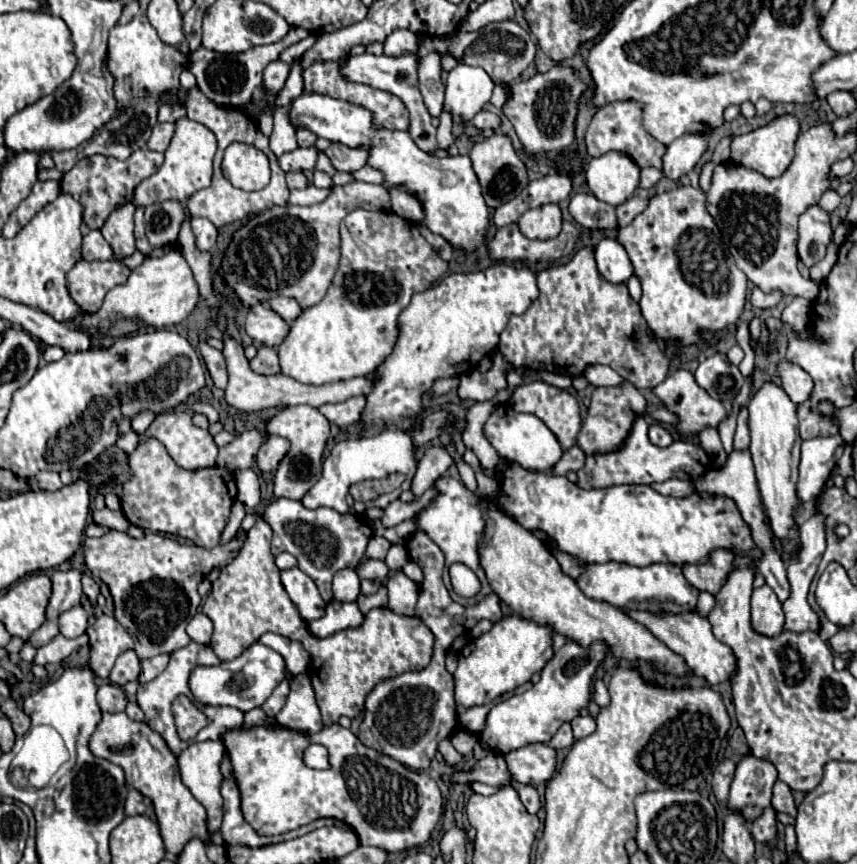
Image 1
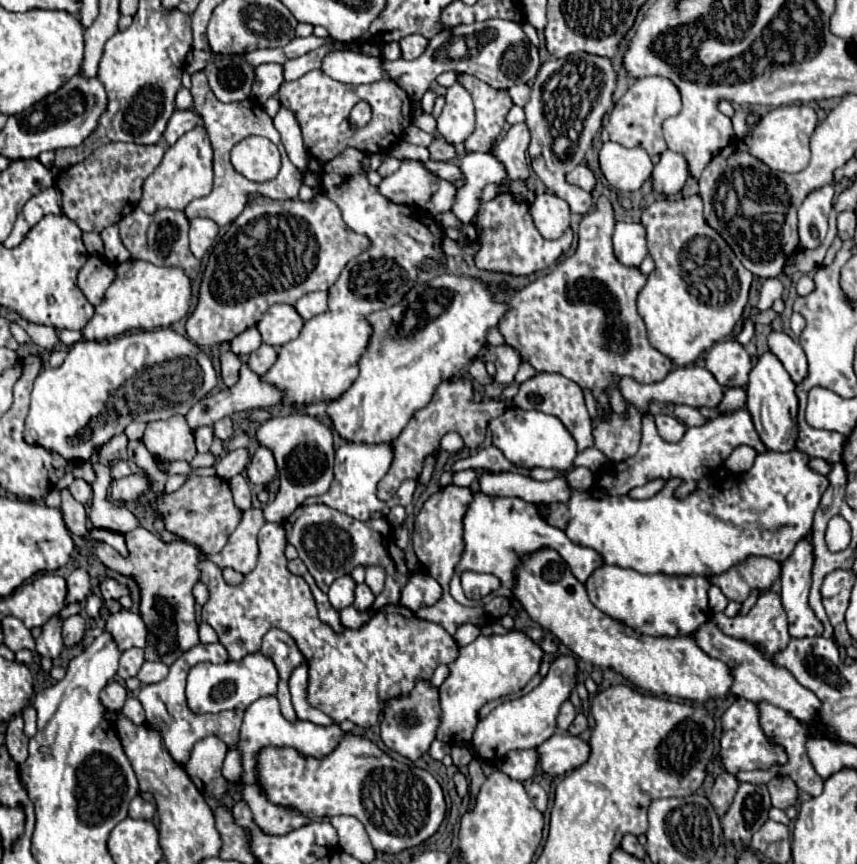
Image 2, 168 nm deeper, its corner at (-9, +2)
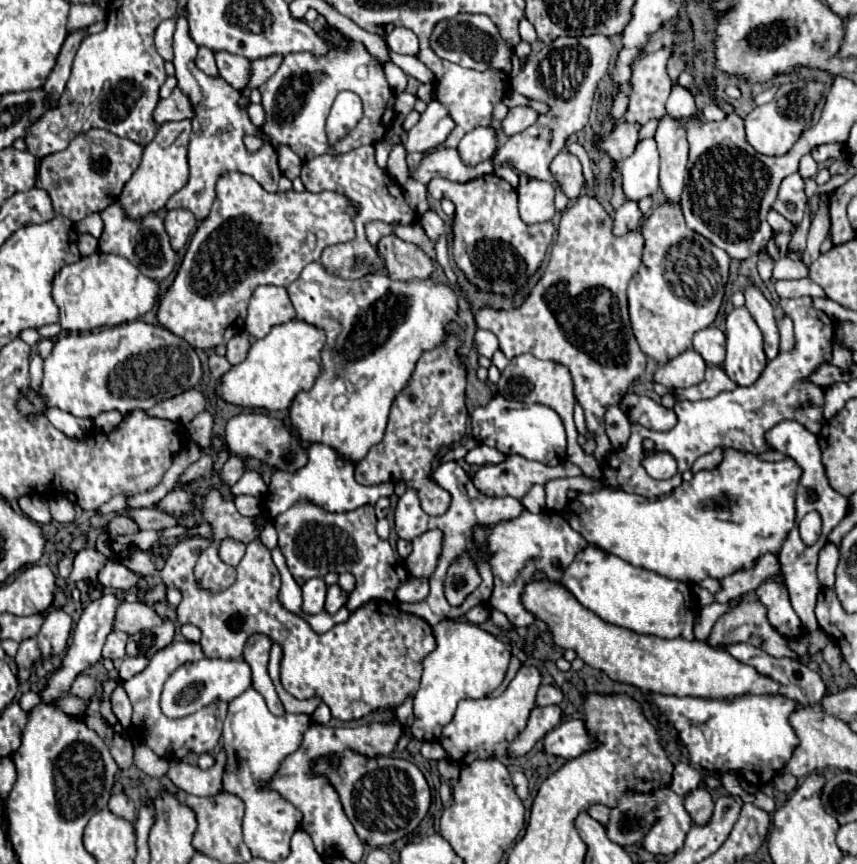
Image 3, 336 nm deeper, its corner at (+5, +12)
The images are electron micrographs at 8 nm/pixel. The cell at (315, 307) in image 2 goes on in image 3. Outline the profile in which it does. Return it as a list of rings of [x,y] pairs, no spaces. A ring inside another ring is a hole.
[[[312,262],[308,268],[304,268],[300,278],[288,286],[288,296],[296,308],[296,318],[328,332],[328,346],[322,352],[324,372],[320,380],[316,380],[312,390],[300,392],[290,406],[294,432],[302,440],[328,444],[344,458],[358,462],[384,438],[390,406],[406,388],[420,356],[444,342],[446,326],[456,320],[460,312],[458,294],[446,282],[438,282],[434,278],[412,278],[400,282],[386,274],[376,274],[366,276],[364,280],[340,280],[336,276],[328,276],[320,262]],[[338,396],[344,396],[344,406],[332,406],[334,398]]]

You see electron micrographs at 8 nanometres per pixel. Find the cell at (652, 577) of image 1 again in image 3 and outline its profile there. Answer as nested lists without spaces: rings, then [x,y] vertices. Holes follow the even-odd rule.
[[[586,546],[576,554],[560,582],[576,596],[582,606],[610,624],[638,634],[652,634],[660,638],[682,636],[686,640],[694,640],[692,628],[698,614],[698,602],[692,594],[692,586],[686,582],[670,580],[656,572],[636,568],[622,558],[606,554],[594,546]]]

